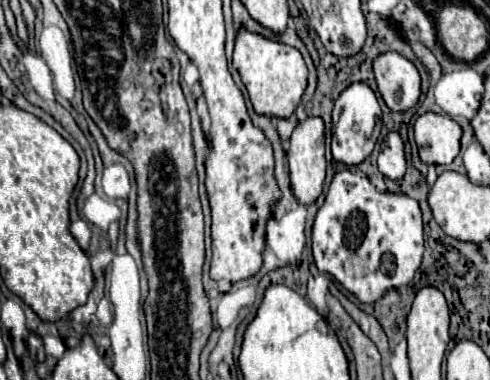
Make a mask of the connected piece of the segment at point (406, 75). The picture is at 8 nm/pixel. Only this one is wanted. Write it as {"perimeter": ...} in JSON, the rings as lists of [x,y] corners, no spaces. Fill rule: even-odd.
{"perimeter":[[[396,52],[380,54],[374,60],[378,92],[392,112],[406,112],[420,98],[420,74],[416,66]]]}

